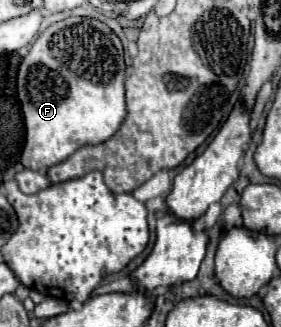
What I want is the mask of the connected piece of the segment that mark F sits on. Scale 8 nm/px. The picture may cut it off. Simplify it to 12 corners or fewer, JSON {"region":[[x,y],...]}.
{"region":[[72,16],[16,76],[24,168],[46,174],[126,116],[122,44]]}

